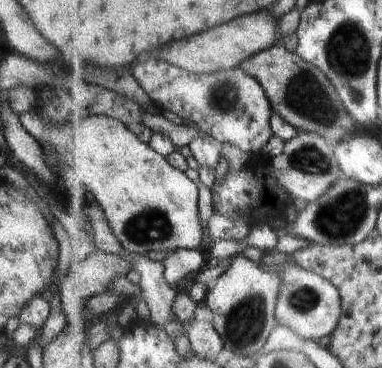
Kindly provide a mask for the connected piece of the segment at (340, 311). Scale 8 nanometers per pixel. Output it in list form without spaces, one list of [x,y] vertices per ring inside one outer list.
[[[294,255],[285,264],[286,269],[282,272],[283,287],[276,311],[278,323],[293,329],[305,339],[315,341],[335,333],[341,325],[341,317],[344,317],[343,295],[339,287],[318,273],[303,269],[295,261]]]

